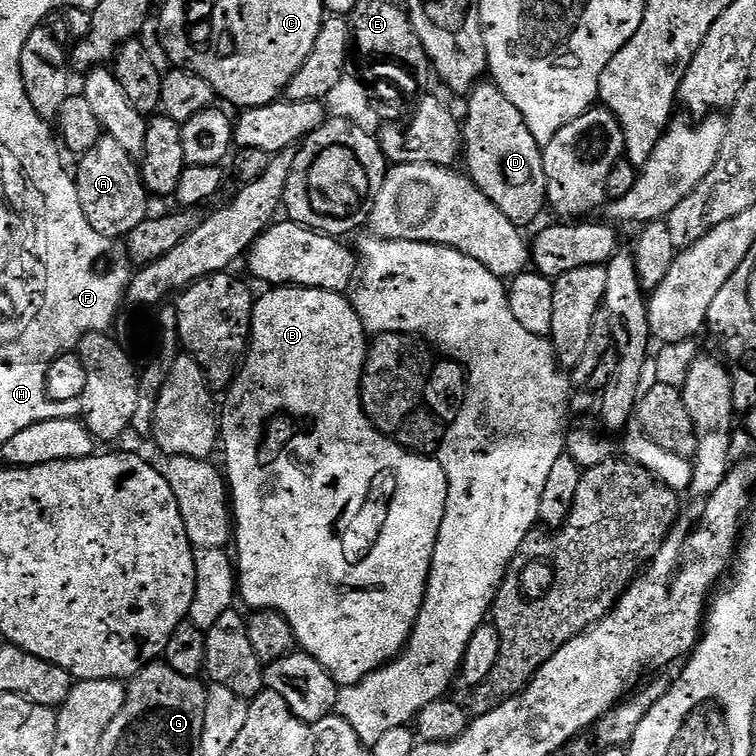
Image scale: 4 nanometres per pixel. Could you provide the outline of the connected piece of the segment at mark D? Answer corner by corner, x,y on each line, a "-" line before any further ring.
480,82
467,93
468,113
462,116
462,152
468,156
467,175
506,218
510,218
517,226
525,226
548,204
548,179
544,169
544,150
542,145
530,134
530,126
526,126
526,118
522,118
522,110
502,94
495,82

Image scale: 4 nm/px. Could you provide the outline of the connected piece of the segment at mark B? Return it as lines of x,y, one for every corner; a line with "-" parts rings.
273,287
261,300
259,297
255,301
250,347
236,373
236,379
227,389
228,401
222,404
222,419
219,421
222,452
224,448
223,467
230,489
230,508
234,513
234,564
238,569
239,599
244,599
252,610
273,608
275,612
280,612
286,622
290,622
297,645
322,662
322,666
340,686
357,684
363,676
368,676
375,668
398,656
408,643
408,635
424,601
424,588
428,584
428,571
448,497
446,474
439,459
407,452
391,435
379,432
368,421
360,401
360,379
364,373
369,343
369,337
347,295
327,292
325,288

